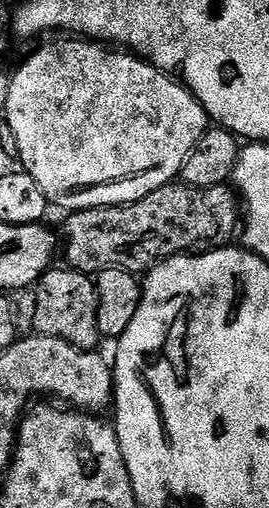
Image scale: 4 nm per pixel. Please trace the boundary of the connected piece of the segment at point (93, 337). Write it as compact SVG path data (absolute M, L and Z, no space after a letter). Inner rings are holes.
M54 266L42 274L41 279L35 285L37 297L33 300L33 324L38 333L43 336L54 336L63 342L67 342L76 348L93 350L97 343L103 340L99 330L99 298L97 297L97 285L92 275L77 272L68 266Z

